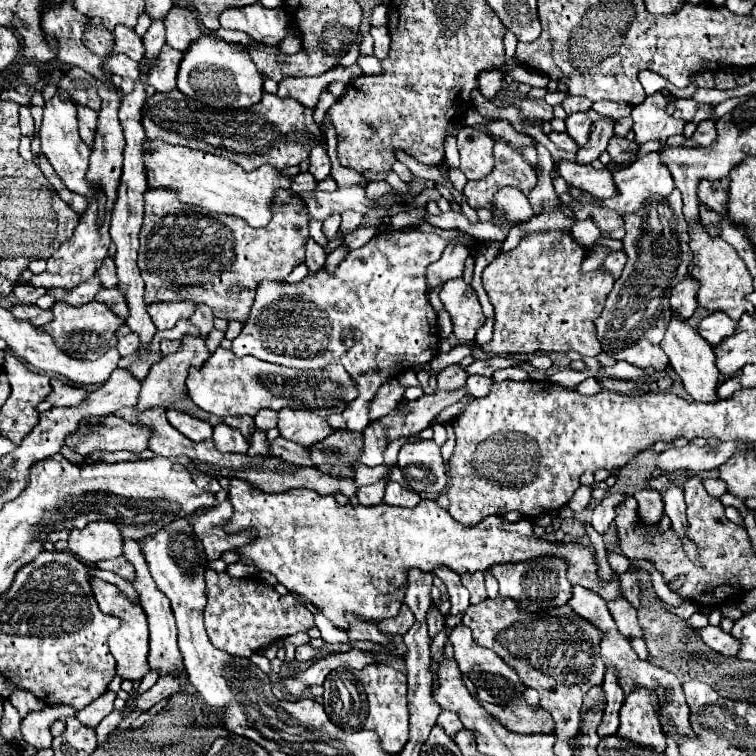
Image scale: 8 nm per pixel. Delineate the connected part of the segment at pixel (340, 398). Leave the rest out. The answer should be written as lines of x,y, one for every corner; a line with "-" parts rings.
222,346
216,348
216,352
204,362
202,368
190,368
186,388
188,388
188,394
190,394
192,402
198,408
202,408
206,412
212,412
220,418
224,418
228,414
256,416
256,412
260,408
270,408
270,410
296,408
296,410
308,410
308,412
316,412
320,416
328,416
328,414
340,414
344,410
344,406
358,396
358,392
354,388
354,382
350,380
348,372
340,364
330,364
322,370
296,370
296,368
286,368
286,366
262,362
262,360
256,360
254,356
238,358

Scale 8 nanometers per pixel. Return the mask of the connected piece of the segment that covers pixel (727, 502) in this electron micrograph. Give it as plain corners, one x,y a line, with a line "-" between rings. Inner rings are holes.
726,492
720,497
720,501
725,507
733,506
736,509
739,510
741,516
744,518
746,514
748,513
748,508
745,505
744,502
742,502
740,499
734,497
732,494

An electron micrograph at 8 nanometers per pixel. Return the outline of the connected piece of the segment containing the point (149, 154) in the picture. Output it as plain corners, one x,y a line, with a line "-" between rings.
162,140
144,142
144,166
148,170
148,186
168,186
178,192
178,198
186,204
196,204
218,214
232,214
248,222
252,228
262,228
272,220
274,194
278,190
290,190
292,176
284,176
272,166
260,166
246,172
240,164
232,164
222,156
210,152
190,150
184,146
172,146

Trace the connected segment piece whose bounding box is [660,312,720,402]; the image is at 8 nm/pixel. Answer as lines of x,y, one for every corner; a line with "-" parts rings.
672,312
666,336
660,346
670,360
670,368
680,376
684,390
692,396
692,400
696,402
716,402
718,400
716,388
718,388
720,370
716,368
716,356
714,356
712,346
700,336
696,326
692,326
692,320
680,320
680,314

